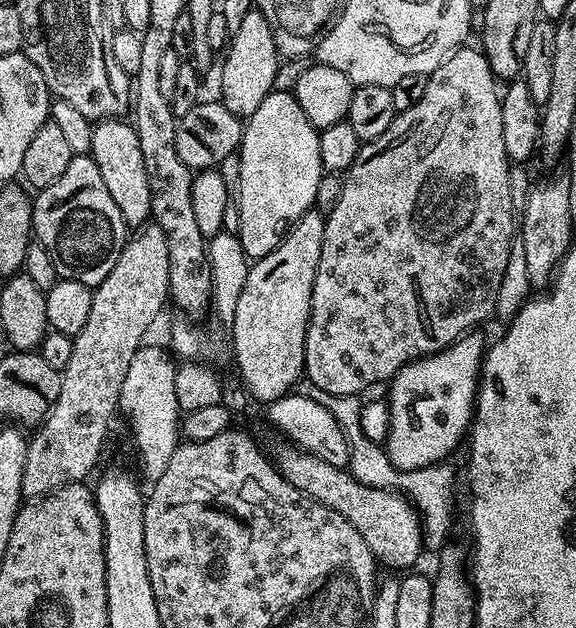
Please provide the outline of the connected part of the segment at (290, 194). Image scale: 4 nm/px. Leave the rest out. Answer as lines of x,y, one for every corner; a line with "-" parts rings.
272,90
265,102
257,106
253,115
246,117
243,139
238,149
239,156
239,231
237,237
244,254
252,261
260,260
283,241
283,235
293,227
301,214
312,211
317,198
317,182
323,177
323,163
319,150
319,132
305,118
301,106
297,106
290,91

